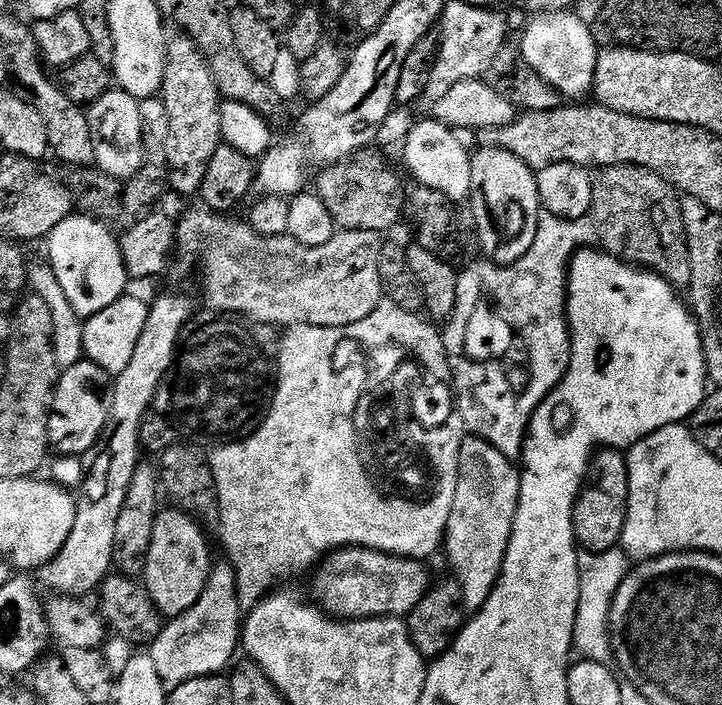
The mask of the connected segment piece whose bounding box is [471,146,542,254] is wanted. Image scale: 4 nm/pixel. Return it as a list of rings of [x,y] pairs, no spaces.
[[[495,146],[487,147],[471,157],[472,167],[476,172],[484,172],[484,185],[480,188],[488,188],[488,196],[492,196],[492,208],[496,208],[495,220],[500,220],[500,224],[504,224],[504,232],[512,236],[512,244],[508,244],[504,252],[526,254],[534,243],[535,232],[539,228],[542,215],[536,172],[526,167],[514,154]]]

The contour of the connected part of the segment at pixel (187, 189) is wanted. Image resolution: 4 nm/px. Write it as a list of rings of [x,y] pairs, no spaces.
[[[176,34],[167,41],[167,60],[165,62],[164,84],[162,99],[164,98],[164,116],[168,119],[168,141],[164,144],[164,156],[168,159],[166,163],[166,180],[173,193],[181,197],[196,196],[199,193],[211,159],[220,148],[222,143],[222,118],[220,117],[220,106],[222,97],[219,88],[216,87],[216,79],[212,76],[212,70],[208,66],[208,60],[203,52],[187,35]]]

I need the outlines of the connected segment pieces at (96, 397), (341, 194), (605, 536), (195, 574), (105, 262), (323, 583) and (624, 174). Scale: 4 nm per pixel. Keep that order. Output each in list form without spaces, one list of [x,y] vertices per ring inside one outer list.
[[[81,358],[76,364],[65,367],[59,373],[49,414],[49,449],[57,457],[87,457],[99,445],[104,428],[108,425],[109,399],[109,373],[103,372],[87,358]]]
[[[365,150],[347,162],[341,162],[321,171],[318,195],[329,208],[337,229],[345,232],[381,234],[387,228],[401,223],[400,211],[406,204],[406,192],[400,189],[400,180],[388,169],[388,164],[372,150]]]
[[[604,450],[595,457],[590,479],[580,489],[576,508],[572,512],[572,521],[576,527],[576,543],[585,553],[608,552],[620,543],[620,535],[626,526],[628,509],[628,462],[625,453],[620,450]]]
[[[161,511],[153,522],[153,536],[143,561],[142,583],[156,603],[156,609],[165,617],[173,618],[182,616],[198,602],[198,598],[202,598],[214,559],[203,530],[194,522],[196,520],[184,511],[169,511]]]
[[[79,214],[70,215],[58,222],[58,226],[54,226],[52,233],[46,237],[47,263],[52,266],[57,276],[67,307],[75,311],[80,318],[106,310],[106,306],[125,295],[127,288],[124,287],[130,284],[119,243],[115,239],[108,240],[109,225],[96,220]]]
[[[342,548],[324,557],[315,569],[315,603],[338,620],[375,620],[377,616],[407,617],[430,587],[425,565],[402,556],[387,556],[369,548]]]
[[[633,164],[610,166],[599,169],[592,177],[592,210],[590,216],[596,220],[603,251],[609,256],[623,260],[625,264],[639,266],[657,276],[664,277],[673,286],[691,285],[688,262],[688,239],[684,237],[684,216],[680,213],[681,201],[672,185],[661,176]]]

